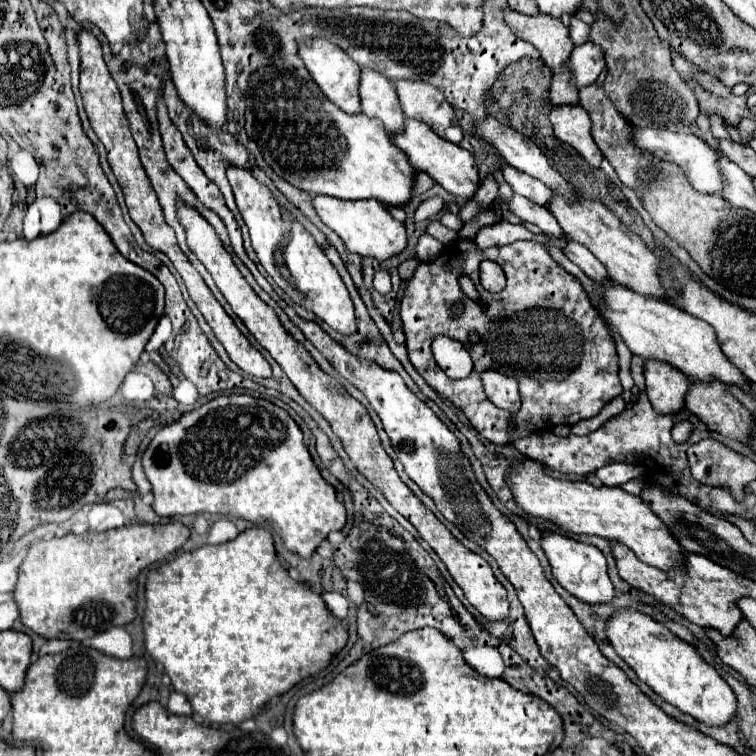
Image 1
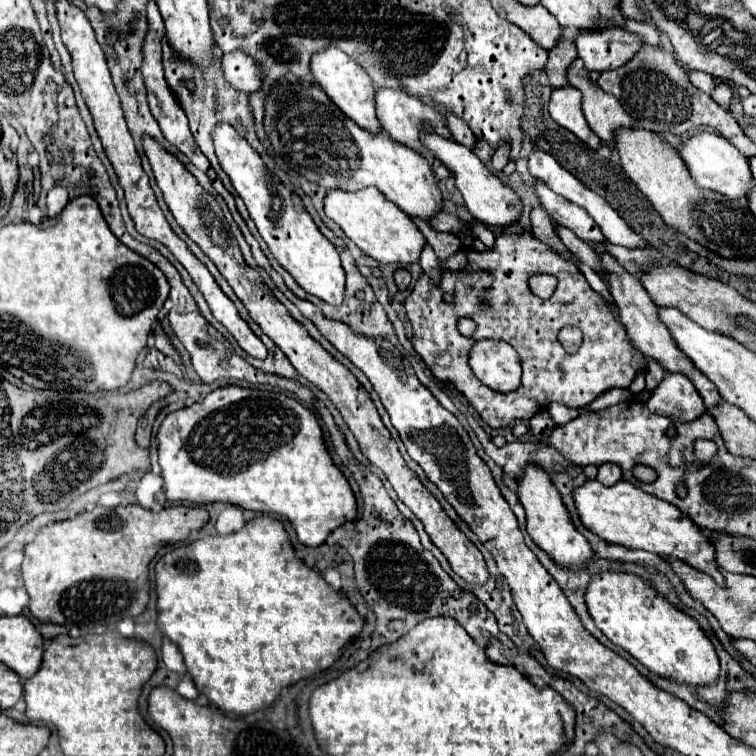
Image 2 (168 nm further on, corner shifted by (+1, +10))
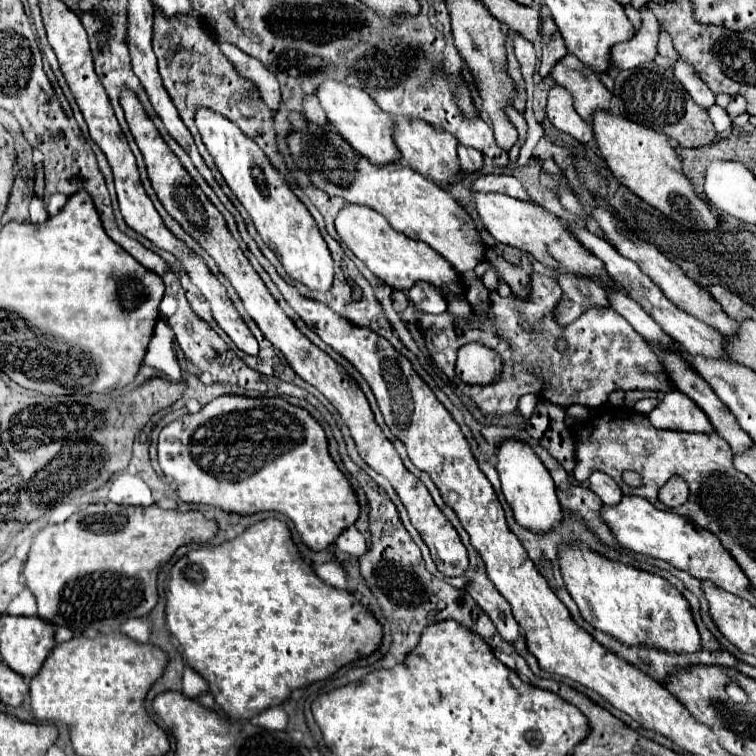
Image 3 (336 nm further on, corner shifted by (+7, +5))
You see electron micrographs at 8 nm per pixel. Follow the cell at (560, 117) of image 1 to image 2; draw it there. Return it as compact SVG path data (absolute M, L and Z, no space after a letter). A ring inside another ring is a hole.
M573 86L555 88L551 94L551 102L549 102L549 114L559 126L571 130L577 138L587 142L587 146L591 146L593 150L599 148L601 140L589 128L581 112L581 92L579 90L575 90Z

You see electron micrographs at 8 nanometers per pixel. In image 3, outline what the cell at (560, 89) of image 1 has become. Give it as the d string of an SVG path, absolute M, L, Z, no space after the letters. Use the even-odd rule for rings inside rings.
M545 21L541 41L543 41L543 57L541 57L539 73L541 73L541 77L549 77L549 71L553 69L553 65L567 55L567 47L553 21Z

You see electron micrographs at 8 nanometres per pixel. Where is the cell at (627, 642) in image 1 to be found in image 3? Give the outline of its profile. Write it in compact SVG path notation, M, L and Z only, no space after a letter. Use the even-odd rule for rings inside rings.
M585 545L561 547L559 565L567 591L577 603L581 617L595 629L629 647L651 647L671 655L693 655L701 651L691 607L665 579L619 561L609 561Z

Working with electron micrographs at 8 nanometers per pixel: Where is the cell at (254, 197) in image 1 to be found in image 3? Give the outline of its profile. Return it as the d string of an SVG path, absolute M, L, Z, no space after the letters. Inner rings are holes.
M199 109L195 115L195 123L225 183L251 215L257 233L261 235L265 245L275 251L291 279L303 283L311 291L329 291L335 279L329 247L323 241L317 223L307 207L293 195L287 181L267 161L265 153L253 143L253 139L245 137L245 133L237 125L211 109Z

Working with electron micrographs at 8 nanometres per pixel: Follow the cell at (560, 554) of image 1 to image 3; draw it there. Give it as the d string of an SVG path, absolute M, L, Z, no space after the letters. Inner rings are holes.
M505 441L497 451L497 471L499 471L503 495L511 505L515 519L521 527L529 529L535 535L545 535L561 523L563 509L557 501L553 479L529 445L521 441Z

